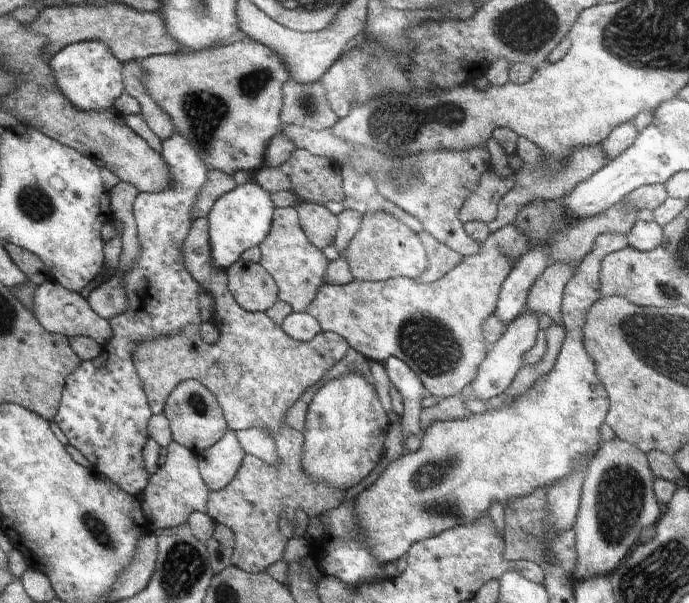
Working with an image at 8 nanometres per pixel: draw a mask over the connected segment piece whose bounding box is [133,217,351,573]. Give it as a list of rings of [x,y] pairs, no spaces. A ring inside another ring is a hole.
[[[207,218],[194,219],[182,246],[187,271],[213,298],[213,313],[209,320],[217,326],[218,340],[213,345],[206,344],[199,337],[200,325],[188,325],[178,335],[151,337],[139,343],[133,354],[133,361],[152,415],[163,414],[166,399],[178,383],[196,379],[216,397],[222,407],[227,425],[232,431],[257,428],[267,431],[271,436],[276,447],[278,462],[271,465],[257,456],[246,453],[233,481],[220,490],[209,492],[205,512],[215,523],[223,524],[233,530],[235,547],[231,556],[232,566],[247,573],[262,573],[270,564],[283,560],[284,547],[293,537],[294,528],[296,528],[297,510],[304,510],[310,518],[324,515],[327,511],[341,505],[345,491],[335,489],[323,482],[314,483],[301,469],[299,462],[302,460],[301,452],[305,438],[303,433],[290,428],[285,423],[285,416],[300,395],[306,389],[316,385],[330,367],[344,358],[351,346],[339,334],[330,331],[318,333],[307,343],[296,342],[282,330],[281,326],[274,324],[265,312],[251,313],[244,310],[230,294],[227,274],[219,273],[213,267],[208,227]]]

